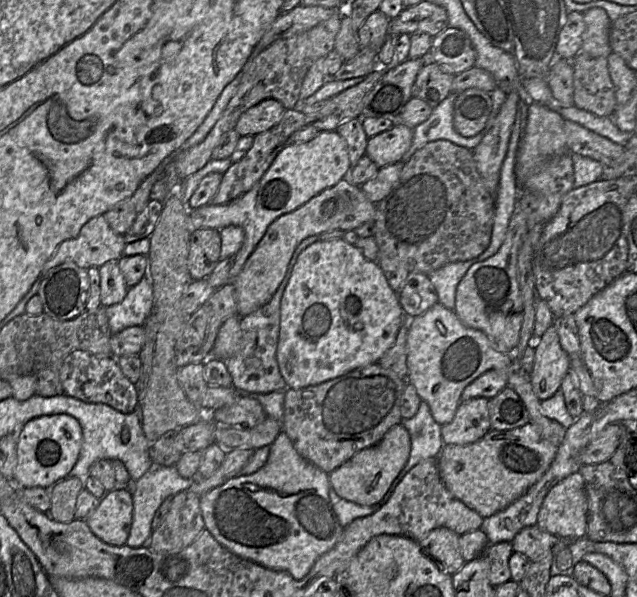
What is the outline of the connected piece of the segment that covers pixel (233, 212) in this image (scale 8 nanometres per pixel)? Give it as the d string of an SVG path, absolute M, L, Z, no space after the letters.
M336 130L320 131L308 142L286 145L259 182L237 199L227 204L209 203L196 209L189 209L190 227L192 230L200 228L220 230L235 225L244 230L243 245L233 257L233 265L229 271L231 281L241 272L247 259L274 220L294 211L323 190L336 185L341 179L347 177L351 168L347 145L343 137Z

